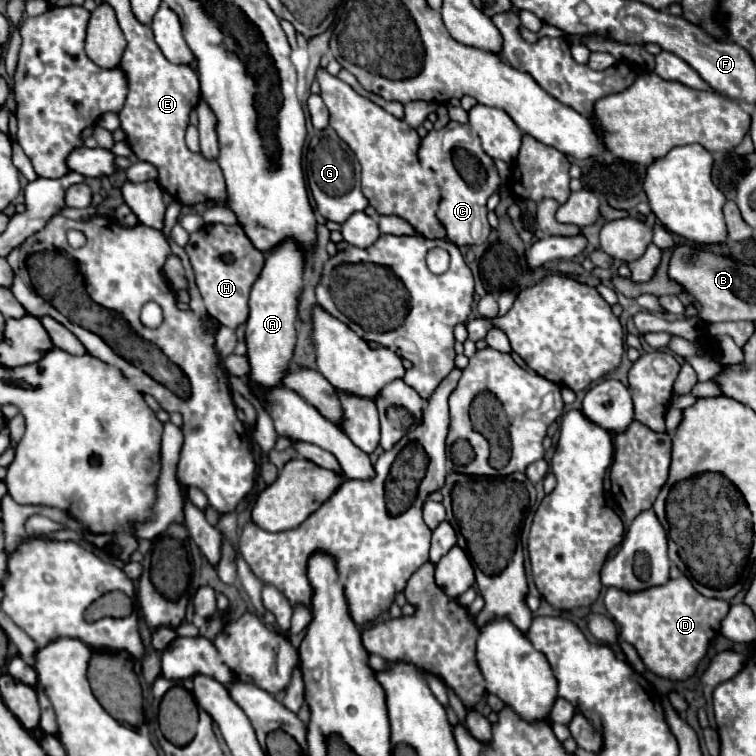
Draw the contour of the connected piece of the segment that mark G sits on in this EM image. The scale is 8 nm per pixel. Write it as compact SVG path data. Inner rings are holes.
M325 134L315 148L309 148L309 160L311 162L307 170L307 182L321 216L343 224L353 212L365 210L369 206L369 200L365 200L365 194L361 192L359 162L347 154L335 134Z

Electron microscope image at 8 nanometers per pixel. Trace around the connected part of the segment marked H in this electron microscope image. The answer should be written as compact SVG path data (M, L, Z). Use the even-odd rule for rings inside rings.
M225 224L203 226L199 232L193 232L189 236L185 252L189 254L189 260L191 260L191 266L195 272L195 284L205 300L209 314L221 326L235 330L249 316L249 308L247 308L249 292L263 268L265 254L261 250L253 248L253 242L245 236L245 232L239 224L235 224L235 226L225 226ZM223 254L231 254L233 262L231 264L223 262L219 258Z

